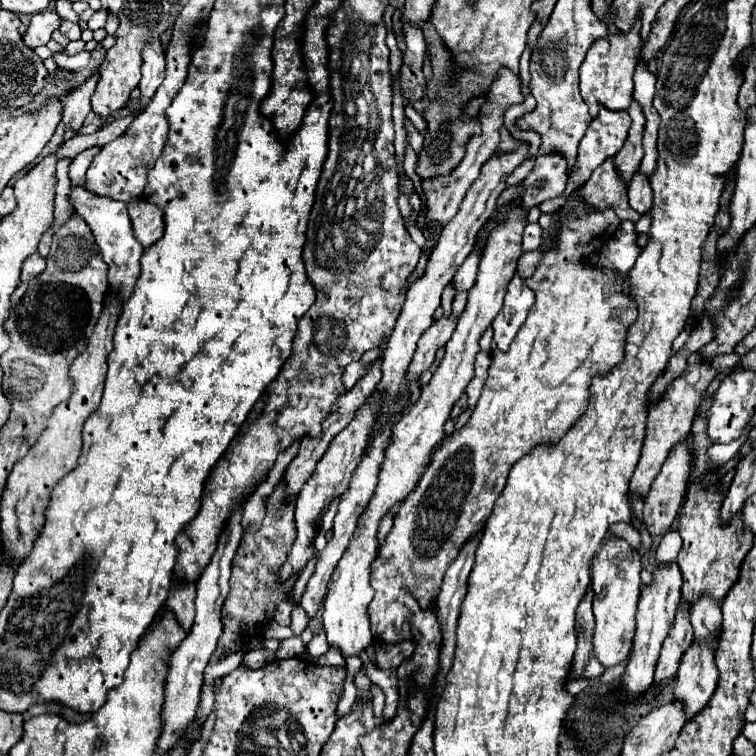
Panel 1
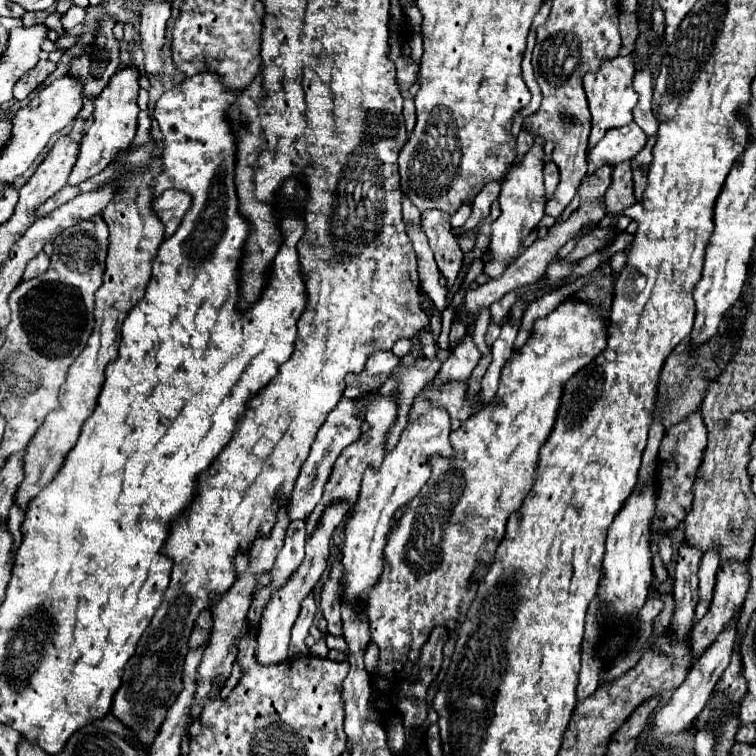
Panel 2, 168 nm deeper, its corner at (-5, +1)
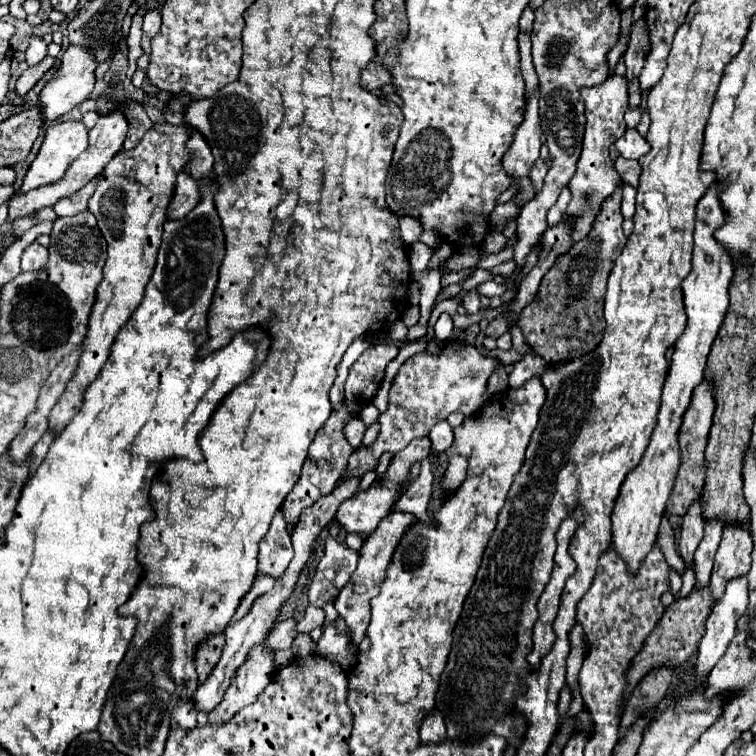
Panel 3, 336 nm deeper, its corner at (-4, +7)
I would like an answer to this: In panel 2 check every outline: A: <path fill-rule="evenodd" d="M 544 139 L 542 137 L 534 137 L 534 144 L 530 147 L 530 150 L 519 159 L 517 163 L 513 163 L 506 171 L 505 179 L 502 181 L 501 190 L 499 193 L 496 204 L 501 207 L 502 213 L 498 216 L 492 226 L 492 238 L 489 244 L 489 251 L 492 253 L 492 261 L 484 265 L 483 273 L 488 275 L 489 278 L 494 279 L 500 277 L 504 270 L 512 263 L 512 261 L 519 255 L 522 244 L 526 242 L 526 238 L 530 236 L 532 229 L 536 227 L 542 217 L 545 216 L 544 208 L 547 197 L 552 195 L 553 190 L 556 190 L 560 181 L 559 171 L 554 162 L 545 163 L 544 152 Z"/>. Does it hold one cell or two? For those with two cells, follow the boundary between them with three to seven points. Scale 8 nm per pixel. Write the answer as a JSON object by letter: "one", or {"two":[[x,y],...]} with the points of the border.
{"A":{"two":[[545,163],[542,169],[542,181],[547,196]]}}

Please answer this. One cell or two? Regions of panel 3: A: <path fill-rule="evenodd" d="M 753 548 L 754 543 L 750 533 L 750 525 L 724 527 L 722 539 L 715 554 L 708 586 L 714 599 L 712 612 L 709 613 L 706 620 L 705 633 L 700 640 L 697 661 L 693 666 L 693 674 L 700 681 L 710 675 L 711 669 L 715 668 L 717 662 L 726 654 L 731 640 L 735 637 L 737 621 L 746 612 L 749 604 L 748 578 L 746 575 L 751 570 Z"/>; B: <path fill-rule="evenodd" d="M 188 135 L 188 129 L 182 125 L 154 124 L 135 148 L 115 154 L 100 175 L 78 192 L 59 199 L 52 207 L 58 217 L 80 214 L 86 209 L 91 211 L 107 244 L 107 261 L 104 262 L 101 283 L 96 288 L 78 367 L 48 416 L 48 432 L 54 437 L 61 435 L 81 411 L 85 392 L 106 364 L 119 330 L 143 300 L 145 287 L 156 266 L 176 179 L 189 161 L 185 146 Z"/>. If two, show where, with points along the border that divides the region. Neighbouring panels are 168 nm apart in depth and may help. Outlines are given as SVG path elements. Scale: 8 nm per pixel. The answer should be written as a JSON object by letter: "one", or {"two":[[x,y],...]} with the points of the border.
{"A":{"two":[[745,576],[741,575],[732,578],[726,584],[722,595],[714,605]]},"B":{"two":[[101,174],[94,191],[87,201],[87,208]]}}

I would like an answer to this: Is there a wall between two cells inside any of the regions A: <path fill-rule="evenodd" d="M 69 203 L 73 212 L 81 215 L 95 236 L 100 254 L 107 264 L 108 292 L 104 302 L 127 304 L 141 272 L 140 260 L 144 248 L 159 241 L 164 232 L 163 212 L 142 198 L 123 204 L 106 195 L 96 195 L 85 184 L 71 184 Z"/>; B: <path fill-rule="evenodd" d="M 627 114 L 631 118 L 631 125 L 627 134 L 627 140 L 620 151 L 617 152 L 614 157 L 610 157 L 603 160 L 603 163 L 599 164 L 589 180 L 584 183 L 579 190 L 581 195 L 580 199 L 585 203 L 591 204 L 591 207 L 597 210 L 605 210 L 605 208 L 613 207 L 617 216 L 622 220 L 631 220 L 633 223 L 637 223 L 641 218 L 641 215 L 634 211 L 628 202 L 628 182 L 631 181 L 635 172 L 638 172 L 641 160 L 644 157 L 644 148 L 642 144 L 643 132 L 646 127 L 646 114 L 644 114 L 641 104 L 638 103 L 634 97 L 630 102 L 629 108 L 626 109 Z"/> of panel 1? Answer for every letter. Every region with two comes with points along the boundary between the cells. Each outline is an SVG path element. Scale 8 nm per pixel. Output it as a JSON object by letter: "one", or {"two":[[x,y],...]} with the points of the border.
{"A":{"two":[[126,204],[125,208],[131,224],[133,237],[143,248]]},"B":{"two":[[614,157],[614,164],[618,172],[627,182]]}}

